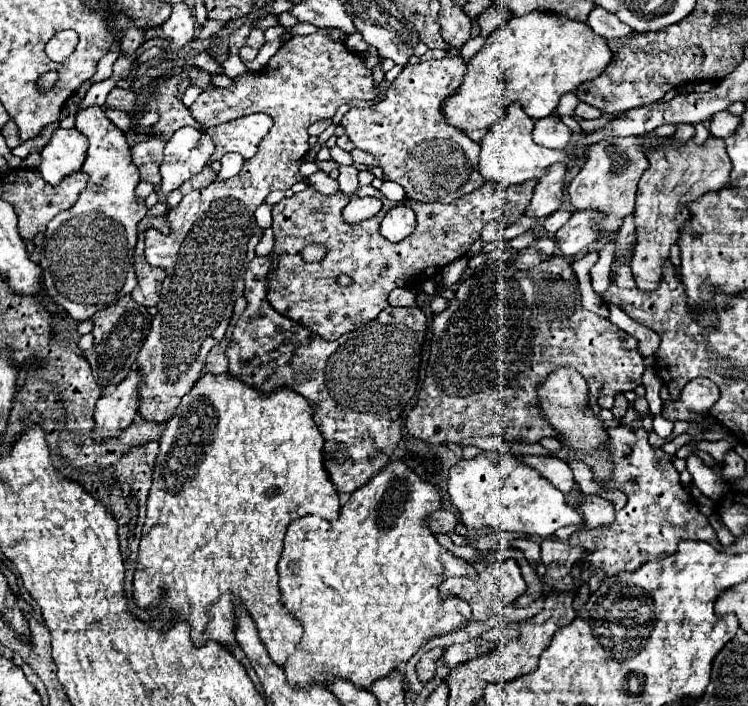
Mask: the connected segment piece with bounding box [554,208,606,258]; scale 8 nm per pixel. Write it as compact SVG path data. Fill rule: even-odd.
M592 208L576 210L572 214L570 222L554 234L560 254L564 258L570 258L570 256L584 252L588 248L588 244L600 236L600 232L596 230L596 224L602 222L602 218L606 218L606 214L602 214L602 210L592 210Z

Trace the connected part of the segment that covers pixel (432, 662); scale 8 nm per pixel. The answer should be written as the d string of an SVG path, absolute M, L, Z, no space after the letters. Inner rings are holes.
M444 648L430 650L416 664L416 672L418 672L418 678L422 680L422 684L426 684L434 676L434 672L436 672L436 660L442 656L442 652L444 652Z

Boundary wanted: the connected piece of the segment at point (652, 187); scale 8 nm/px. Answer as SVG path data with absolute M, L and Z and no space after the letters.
M672 138L666 144L648 154L650 168L642 174L638 184L636 198L636 252L630 262L634 280L640 290L654 290L658 286L658 278L662 276L662 262L668 260L670 246L678 240L680 226L688 218L686 202L700 198L706 192L720 190L728 184L732 162L726 154L726 144L722 138L708 138L706 144L698 146L696 142L688 142L682 148L676 148Z

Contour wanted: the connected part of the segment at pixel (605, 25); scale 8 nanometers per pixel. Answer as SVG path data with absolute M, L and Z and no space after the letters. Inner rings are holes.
M594 6L594 10L588 16L588 26L602 36L604 40L614 40L614 38L626 38L632 34L632 30L620 22L618 18L614 18L614 14L602 10L600 6Z

